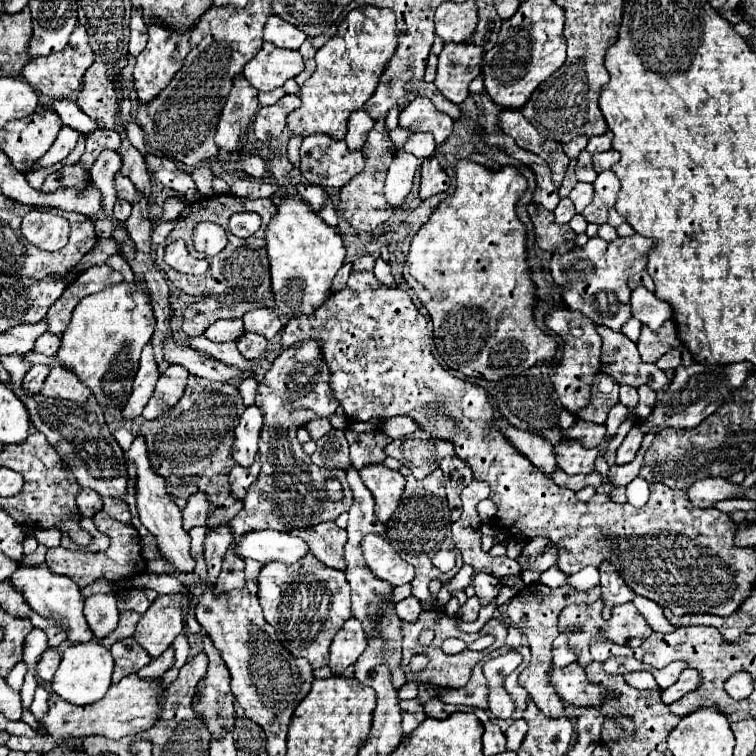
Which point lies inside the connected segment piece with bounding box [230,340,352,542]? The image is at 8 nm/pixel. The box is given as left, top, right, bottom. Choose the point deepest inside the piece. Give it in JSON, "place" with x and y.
{"place":[288,493]}

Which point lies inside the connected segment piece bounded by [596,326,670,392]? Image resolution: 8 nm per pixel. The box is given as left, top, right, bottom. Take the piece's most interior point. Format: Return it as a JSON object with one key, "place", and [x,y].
{"place":[620,359]}

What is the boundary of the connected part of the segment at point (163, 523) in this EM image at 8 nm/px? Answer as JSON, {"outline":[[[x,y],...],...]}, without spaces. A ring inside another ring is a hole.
{"outline":[[[136,436],[130,450],[126,452],[128,460],[136,466],[136,508],[138,508],[138,518],[140,522],[148,528],[150,534],[156,536],[158,548],[166,560],[174,564],[176,570],[182,572],[192,572],[194,570],[194,560],[190,556],[190,536],[182,528],[182,510],[176,506],[174,498],[166,492],[166,478],[154,474],[154,468],[150,466],[148,450],[144,436]]]}

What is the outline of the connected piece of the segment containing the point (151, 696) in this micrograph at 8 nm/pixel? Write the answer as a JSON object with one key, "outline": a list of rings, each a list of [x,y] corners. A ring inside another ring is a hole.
{"outline":[[[130,674],[130,676],[124,676],[118,684],[112,684],[106,696],[94,704],[76,706],[66,702],[58,694],[50,694],[50,700],[48,700],[50,706],[40,720],[40,728],[54,738],[68,738],[68,736],[84,738],[84,736],[100,734],[112,740],[120,740],[128,734],[138,734],[154,726],[154,720],[160,716],[160,708],[156,700],[160,690],[162,688],[158,686],[158,680],[142,680]]]}

